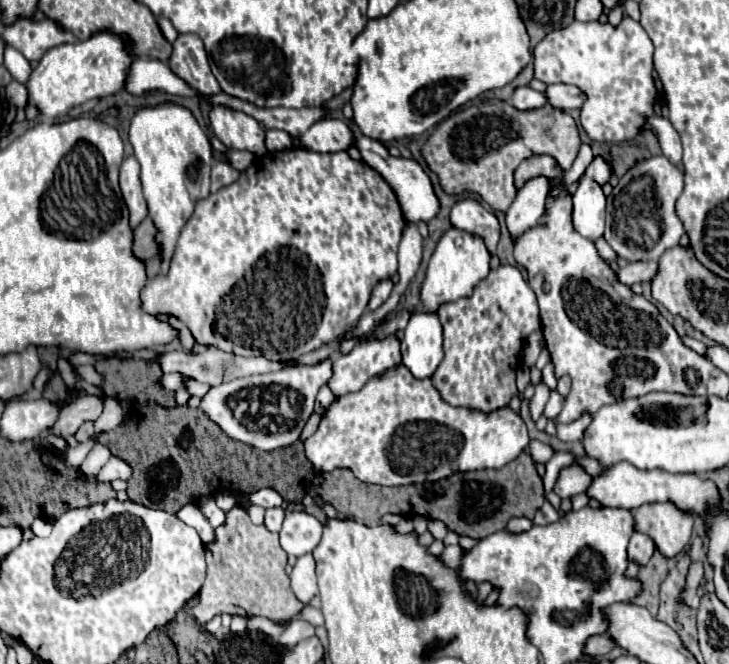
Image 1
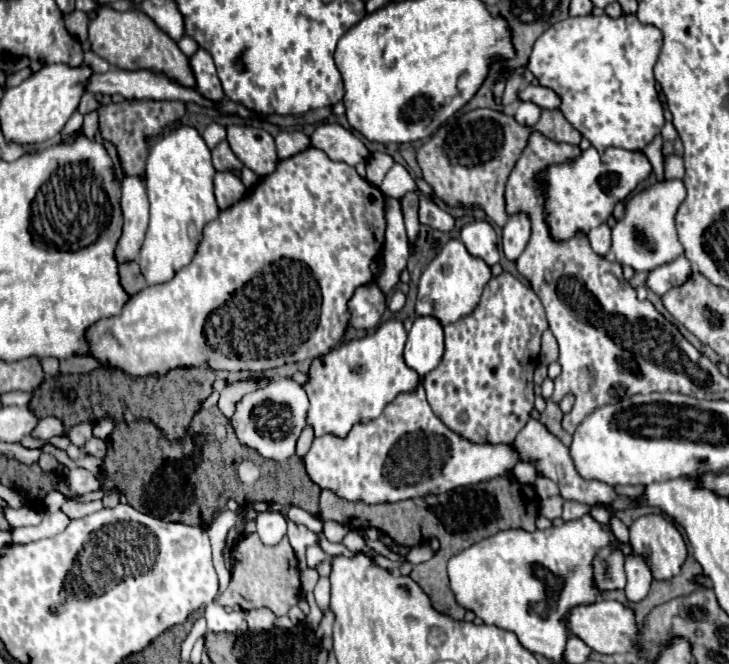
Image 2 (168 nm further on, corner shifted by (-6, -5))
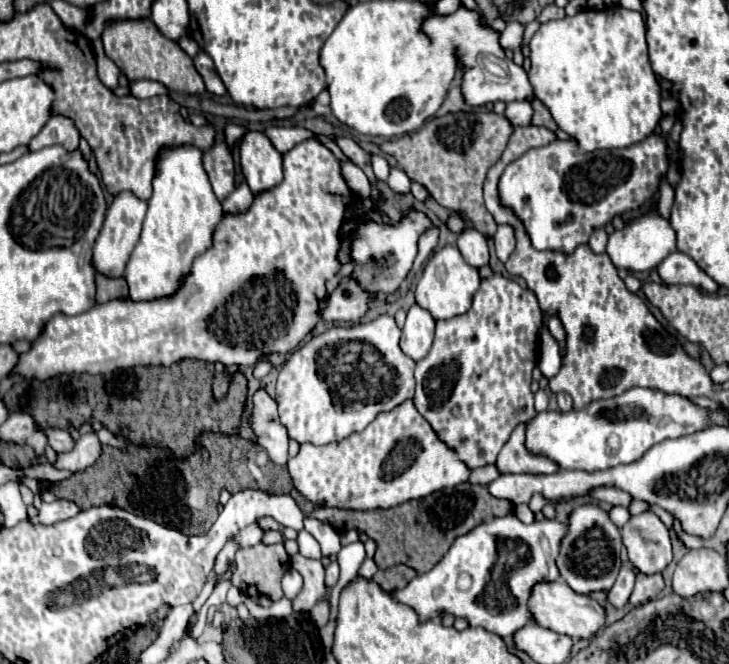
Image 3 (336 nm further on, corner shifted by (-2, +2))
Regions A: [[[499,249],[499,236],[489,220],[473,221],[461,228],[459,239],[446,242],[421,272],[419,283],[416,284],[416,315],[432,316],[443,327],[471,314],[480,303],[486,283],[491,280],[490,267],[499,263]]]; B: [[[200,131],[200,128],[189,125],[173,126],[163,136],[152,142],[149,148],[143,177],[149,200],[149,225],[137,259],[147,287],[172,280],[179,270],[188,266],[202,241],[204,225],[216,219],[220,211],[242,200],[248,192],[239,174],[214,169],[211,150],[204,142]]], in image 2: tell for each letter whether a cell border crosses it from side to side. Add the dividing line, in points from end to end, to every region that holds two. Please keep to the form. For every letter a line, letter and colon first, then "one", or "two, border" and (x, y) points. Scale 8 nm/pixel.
A: two, border (459, 239), (470, 254), (479, 257), (489, 267)
B: two, border (217, 171), (213, 178), (213, 192), (220, 210)

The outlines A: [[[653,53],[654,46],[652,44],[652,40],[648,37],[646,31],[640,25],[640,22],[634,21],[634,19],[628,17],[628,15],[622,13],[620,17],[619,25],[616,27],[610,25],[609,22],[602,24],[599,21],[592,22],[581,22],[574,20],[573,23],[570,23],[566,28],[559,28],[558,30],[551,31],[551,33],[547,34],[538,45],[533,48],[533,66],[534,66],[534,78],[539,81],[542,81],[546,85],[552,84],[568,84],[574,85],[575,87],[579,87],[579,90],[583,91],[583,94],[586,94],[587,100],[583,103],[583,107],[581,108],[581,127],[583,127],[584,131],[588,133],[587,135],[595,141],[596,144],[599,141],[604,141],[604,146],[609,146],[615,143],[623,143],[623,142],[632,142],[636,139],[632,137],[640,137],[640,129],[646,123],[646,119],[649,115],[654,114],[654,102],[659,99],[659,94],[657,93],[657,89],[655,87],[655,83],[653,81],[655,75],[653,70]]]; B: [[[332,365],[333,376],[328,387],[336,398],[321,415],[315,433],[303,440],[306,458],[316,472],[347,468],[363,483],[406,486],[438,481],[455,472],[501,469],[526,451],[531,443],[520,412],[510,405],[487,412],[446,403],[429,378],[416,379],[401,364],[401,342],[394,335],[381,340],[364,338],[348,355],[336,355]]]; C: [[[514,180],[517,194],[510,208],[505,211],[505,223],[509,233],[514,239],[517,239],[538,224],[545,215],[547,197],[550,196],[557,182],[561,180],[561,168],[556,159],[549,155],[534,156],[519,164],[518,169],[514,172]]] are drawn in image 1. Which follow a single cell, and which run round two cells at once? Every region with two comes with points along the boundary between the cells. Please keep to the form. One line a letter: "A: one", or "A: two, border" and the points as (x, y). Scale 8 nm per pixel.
A: one
B: two, border (400, 364), (395, 364), (380, 374), (371, 377), (358, 390), (342, 394), (336, 398)
C: two, border (557, 181), (544, 174), (537, 174), (528, 178), (517, 188)

